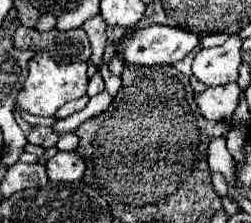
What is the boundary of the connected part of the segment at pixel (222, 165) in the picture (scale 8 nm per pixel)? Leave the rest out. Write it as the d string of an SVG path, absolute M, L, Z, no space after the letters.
M213 138L211 144L209 144L209 168L213 172L219 172L223 174L225 182L235 188L235 182L233 182L233 170L235 170L235 160L233 156L229 154L227 146L225 146L225 138Z

